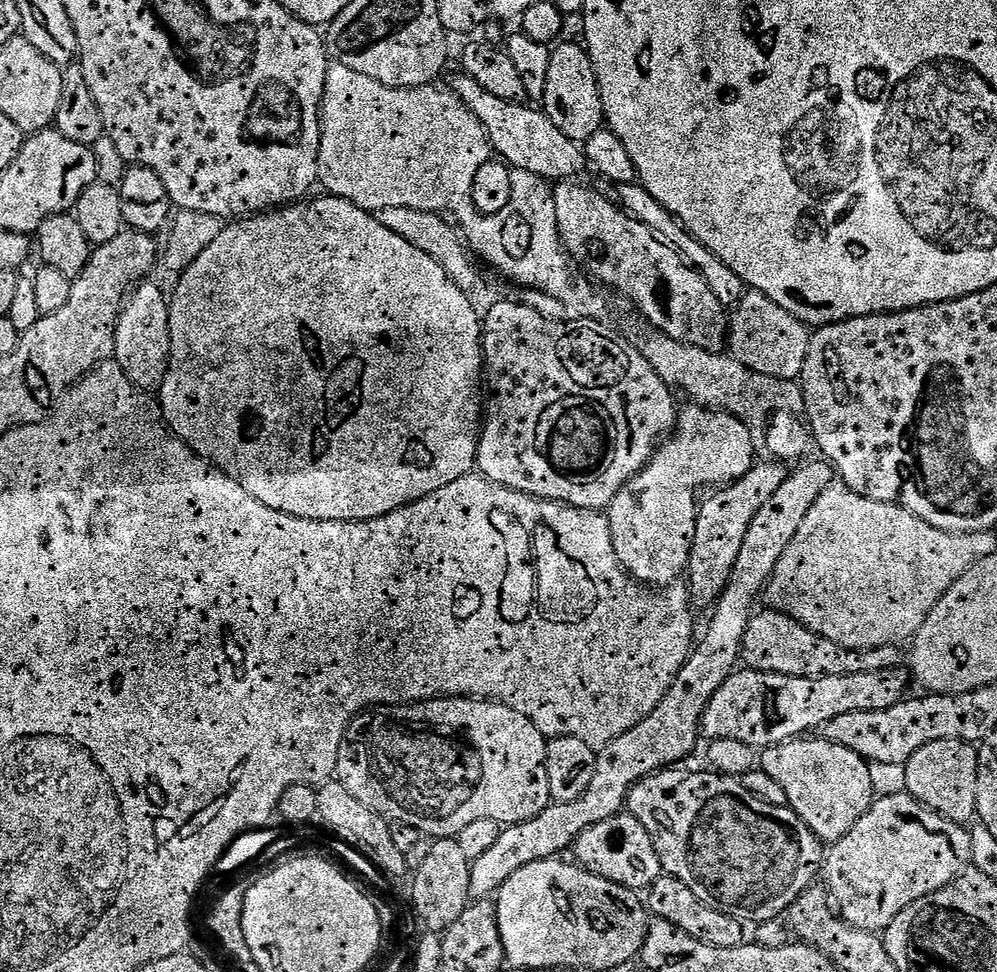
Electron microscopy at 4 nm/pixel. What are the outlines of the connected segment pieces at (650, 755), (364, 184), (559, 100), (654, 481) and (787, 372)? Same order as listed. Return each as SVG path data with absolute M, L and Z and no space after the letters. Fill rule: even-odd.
M807 460L797 463L789 471L782 486L774 490L770 502L766 502L766 506L762 506L762 510L754 514L754 522L750 522L750 530L746 530L746 539L742 541L738 562L734 562L730 582L711 609L712 621L709 622L704 637L695 641L687 662L673 679L672 689L649 716L599 749L594 778L590 780L584 799L575 805L574 810L545 810L529 820L509 823L501 831L498 842L494 842L494 846L490 846L490 850L486 850L486 854L482 854L482 858L473 863L473 897L491 897L503 886L506 878L522 870L522 866L559 857L567 848L569 851L590 826L611 816L619 816L625 811L628 795L639 780L645 780L653 772L679 765L684 762L680 760L686 759L695 750L696 739L701 739L702 736L704 711L710 706L714 694L718 694L720 687L737 671L744 647L744 635L752 621L760 591L769 586L786 546L790 546L794 534L798 534L802 518L810 514L810 506L814 506L817 498L833 483L834 469L827 460Z
M333 63L328 69L326 86L324 87L324 102L320 122L320 175L318 180L322 188L324 184L323 191L325 193L341 196L344 200L357 204L359 208L364 208L367 212L373 214L386 210L388 207L408 207L410 210L424 211L424 204L436 204L436 200L440 200L440 196L444 196L444 192L448 192L448 207L446 207L444 212L449 217L455 218L454 216L457 216L460 219L460 222L458 221L459 227L462 229L467 243L471 245L482 240L482 215L475 208L474 198L471 197L471 191L474 190L474 176L478 173L480 166L493 159L494 153L492 144L488 141L488 133L480 126L472 128L473 121L469 119L470 109L464 105L455 91L448 90L448 92L443 92L442 89L436 87L440 86L387 88L385 84L378 82L374 78L366 78L366 74L358 74L346 66ZM371 140L376 143L373 148L368 145ZM416 172L440 172L440 176L432 176L432 188L424 188L424 200L416 200L416 188L420 188L420 176L416 176Z
M560 42L552 48L550 74L546 74L546 94L542 110L566 134L566 138L583 142L605 127L604 107L600 97L600 87L588 49L583 43L564 44Z
M708 406L696 407L700 408L679 409L674 431L651 453L650 459L641 467L645 468L637 476L628 476L626 486L622 486L622 490L618 490L618 494L611 497L612 505L606 508L608 529L612 535L616 557L621 564L627 566L628 575L645 586L672 584L679 576L681 579L685 575L694 530L698 527L696 488L703 484L719 485L723 476L744 477L758 460L756 444L752 441L753 429L745 421L727 410L713 410Z
M755 290L749 291L736 305L726 328L726 348L733 360L752 372L773 376L781 382L795 381L803 373L811 341L809 325L782 310L782 306L774 303L764 292Z

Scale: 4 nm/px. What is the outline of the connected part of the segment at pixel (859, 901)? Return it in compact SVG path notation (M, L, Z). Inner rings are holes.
M907 791L893 796L873 799L871 808L842 839L827 849L822 865L822 876L828 879L827 889L839 913L849 924L865 928L867 932L883 933L885 928L901 916L918 898L934 894L965 871L972 859L972 833L965 825L955 824L950 818L930 811Z

